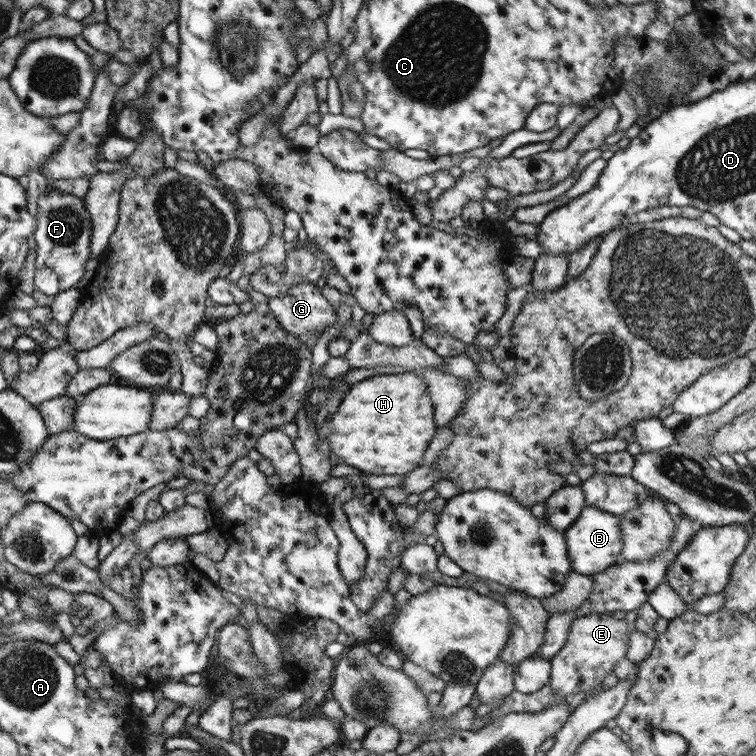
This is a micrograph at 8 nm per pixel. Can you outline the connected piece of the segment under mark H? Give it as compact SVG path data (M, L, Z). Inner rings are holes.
M411 371L397 374L375 375L349 385L341 398L341 404L333 418L327 423L329 434L325 441L335 456L339 456L347 466L359 468L365 474L406 475L421 464L425 446L433 438L438 427L434 424L433 404L429 402L428 386L421 376Z

